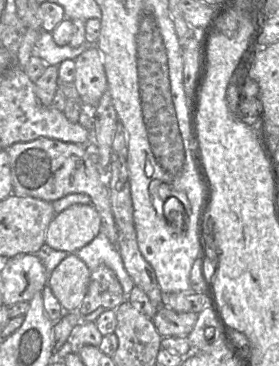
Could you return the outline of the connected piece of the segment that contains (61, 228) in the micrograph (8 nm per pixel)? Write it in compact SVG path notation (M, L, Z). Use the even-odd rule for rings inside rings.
M73 204L55 215L46 231L45 244L75 253L101 232L101 219L94 205Z

